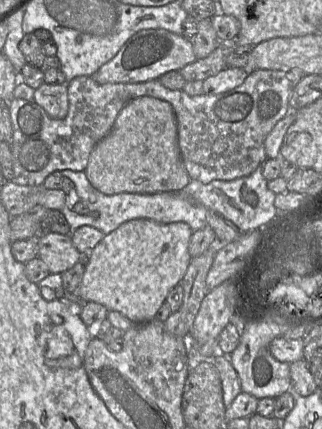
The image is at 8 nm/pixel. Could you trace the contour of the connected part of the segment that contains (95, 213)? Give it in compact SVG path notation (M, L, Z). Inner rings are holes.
M263 164L250 175L231 181L214 180L204 184L191 180L179 191L155 194L124 192L105 195L92 186L84 171L62 170L60 172L73 181L77 196L88 208L87 215L77 214L67 205L60 210L70 226L71 233L81 226L88 225L106 235L121 224L133 219L151 219L165 224L185 222L193 231L196 231L209 226L208 210L219 213L236 225L242 233L245 233L269 226L277 216L277 209L274 205L276 194L268 188L268 181L262 175Z

